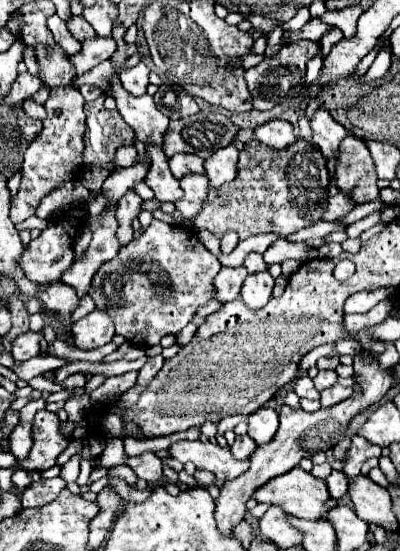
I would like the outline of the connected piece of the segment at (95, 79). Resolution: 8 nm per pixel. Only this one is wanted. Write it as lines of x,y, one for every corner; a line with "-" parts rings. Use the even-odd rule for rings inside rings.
106,60
104,64
98,64
90,72
84,72
82,76
78,76
73,88
79,89
82,84
92,84
106,90
106,78
112,78
112,76
118,76
118,72
110,64
110,60

